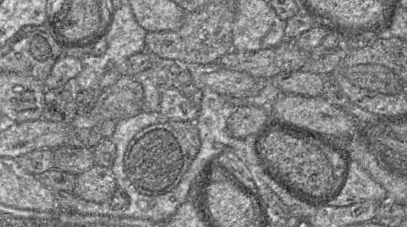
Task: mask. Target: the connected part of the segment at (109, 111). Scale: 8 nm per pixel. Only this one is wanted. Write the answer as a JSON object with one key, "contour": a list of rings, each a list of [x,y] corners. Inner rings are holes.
{"contour":[[[123,74],[109,87],[97,94],[90,113],[104,120],[120,120],[133,117],[143,111],[144,91],[142,85],[133,77]]]}

